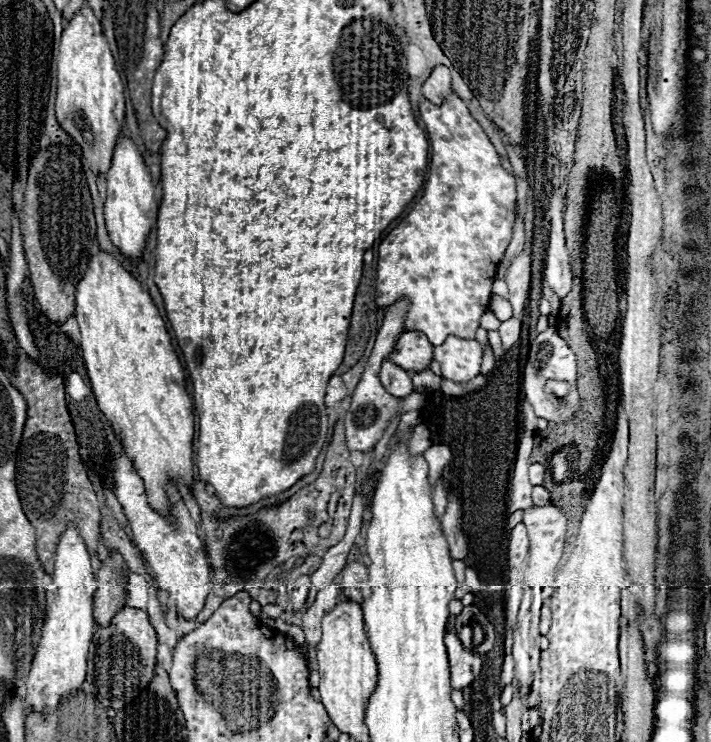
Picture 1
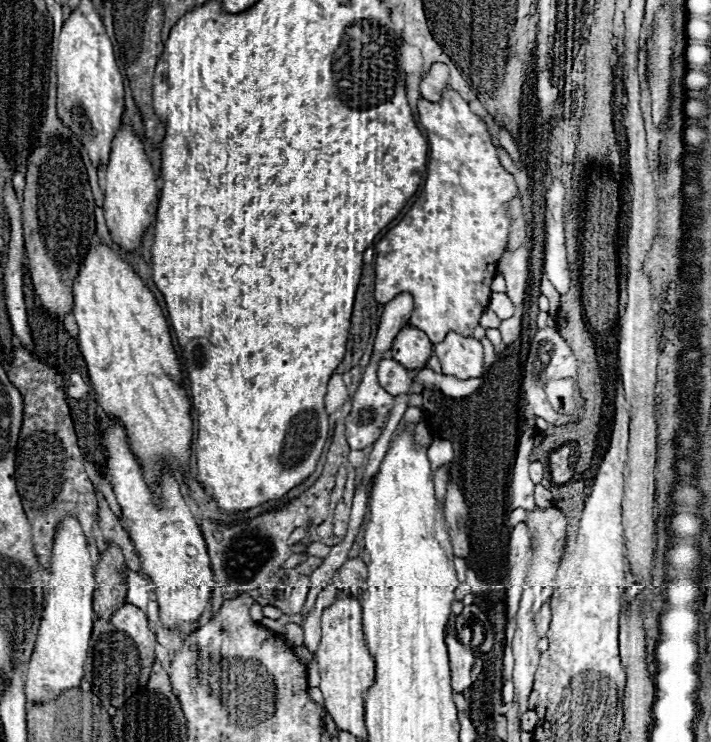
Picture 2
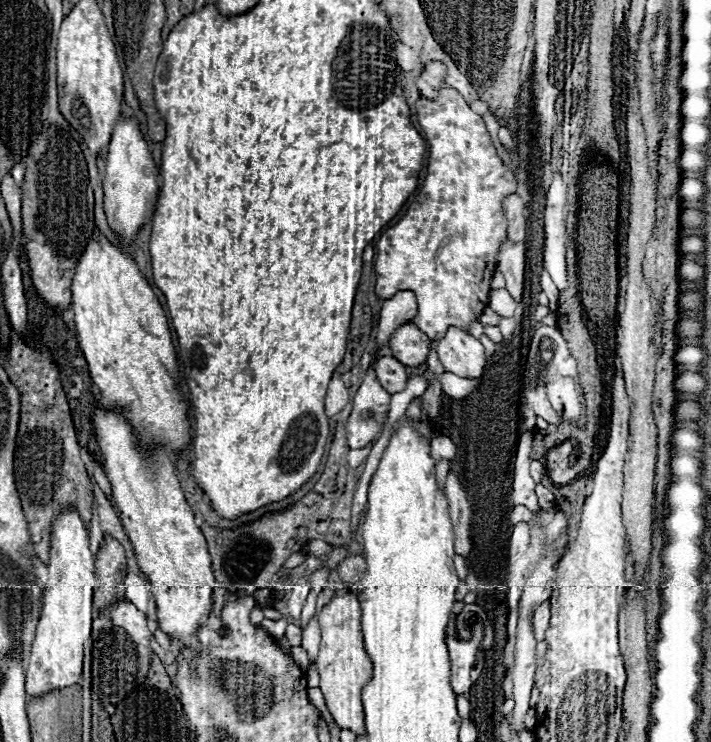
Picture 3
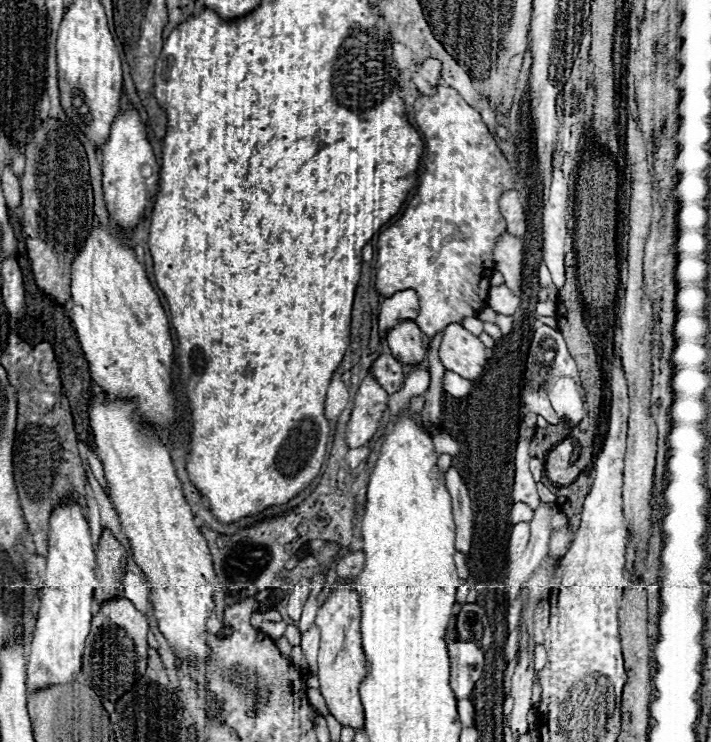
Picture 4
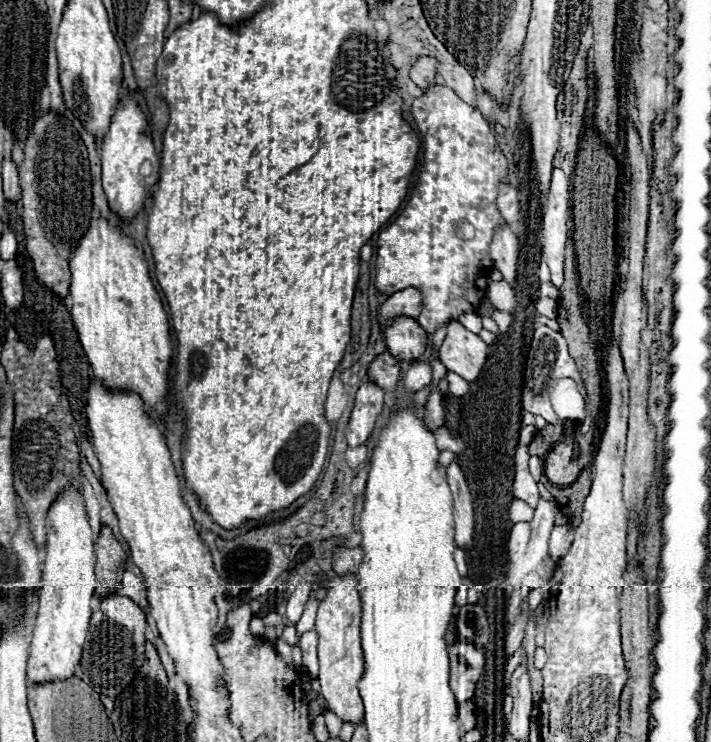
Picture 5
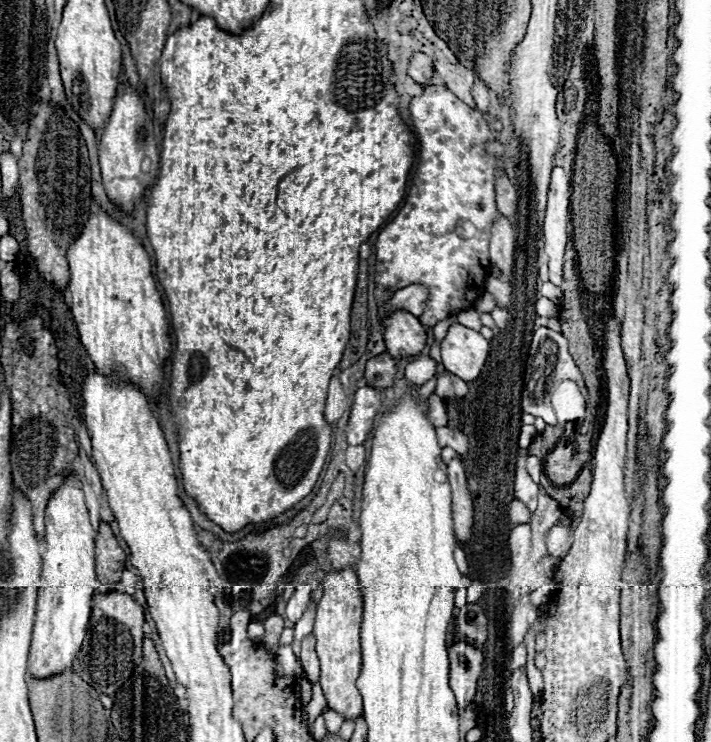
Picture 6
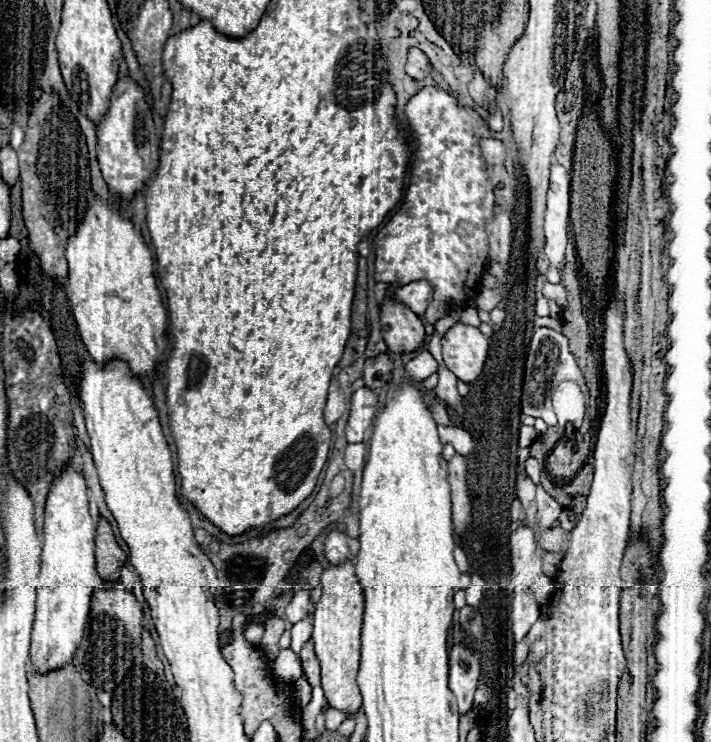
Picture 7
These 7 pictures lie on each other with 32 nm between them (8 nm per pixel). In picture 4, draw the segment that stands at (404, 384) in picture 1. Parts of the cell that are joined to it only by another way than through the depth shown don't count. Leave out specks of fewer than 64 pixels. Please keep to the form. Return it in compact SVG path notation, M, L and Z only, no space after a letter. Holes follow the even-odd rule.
M380 354L370 368L370 374L376 378L376 382L388 392L394 394L402 388L404 376L402 376L402 364L390 356L390 354Z

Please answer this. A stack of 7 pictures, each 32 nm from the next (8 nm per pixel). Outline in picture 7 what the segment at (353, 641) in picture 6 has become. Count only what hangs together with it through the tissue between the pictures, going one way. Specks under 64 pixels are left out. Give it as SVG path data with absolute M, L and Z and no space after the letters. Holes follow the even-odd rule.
M352 560L330 564L320 578L322 598L314 608L314 652L322 666L322 688L328 704L338 710L346 710L348 716L356 714L362 706L362 696L356 684L360 666L360 632L364 622L364 592L354 574Z

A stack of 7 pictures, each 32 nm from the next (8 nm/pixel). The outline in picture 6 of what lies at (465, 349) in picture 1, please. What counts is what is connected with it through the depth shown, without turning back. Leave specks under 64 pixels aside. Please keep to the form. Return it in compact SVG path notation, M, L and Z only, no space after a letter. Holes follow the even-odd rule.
M452 324L446 338L442 340L442 364L446 370L472 382L482 372L488 356L488 340L462 324Z

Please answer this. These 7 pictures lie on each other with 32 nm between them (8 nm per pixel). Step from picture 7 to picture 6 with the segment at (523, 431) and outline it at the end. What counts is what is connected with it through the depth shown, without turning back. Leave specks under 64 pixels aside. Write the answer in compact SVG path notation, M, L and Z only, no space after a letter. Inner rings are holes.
M523 425L520 429L518 445L520 448L528 448L534 437L537 435L537 430L534 425Z

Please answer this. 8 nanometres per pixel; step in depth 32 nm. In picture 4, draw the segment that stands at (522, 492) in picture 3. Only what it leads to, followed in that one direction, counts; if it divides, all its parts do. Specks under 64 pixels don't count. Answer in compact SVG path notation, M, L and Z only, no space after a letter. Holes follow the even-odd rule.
M520 440L516 448L516 476L514 476L514 490L512 490L512 502L526 502L535 510L540 504L536 482L528 470L528 440Z

